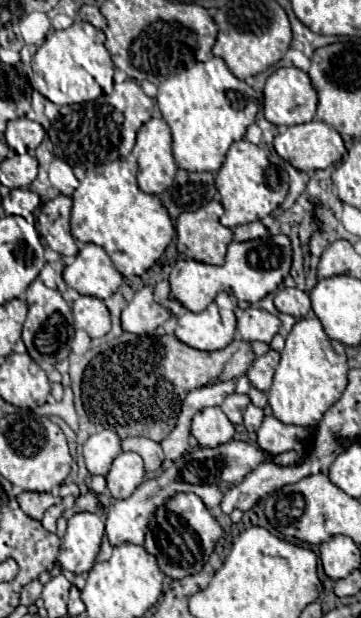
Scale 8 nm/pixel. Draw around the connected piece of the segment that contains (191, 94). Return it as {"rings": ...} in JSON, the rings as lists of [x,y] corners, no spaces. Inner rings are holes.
{"rings":[[[218,57],[208,63],[196,63],[192,69],[186,69],[158,87],[156,103],[162,111],[164,121],[170,125],[172,133],[172,151],[176,165],[186,171],[218,171],[226,159],[226,153],[232,143],[244,139],[246,129],[254,123],[258,113],[256,91],[234,77],[226,63]]]}

